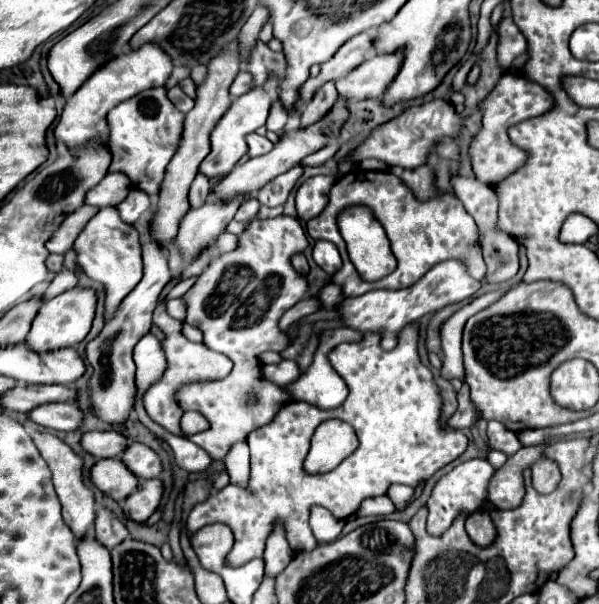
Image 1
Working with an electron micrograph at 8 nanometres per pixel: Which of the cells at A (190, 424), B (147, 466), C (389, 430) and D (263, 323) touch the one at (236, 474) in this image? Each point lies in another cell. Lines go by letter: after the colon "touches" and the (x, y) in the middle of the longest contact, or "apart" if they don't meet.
A: apart
B: apart
C: touches (248, 471)
D: touches (231, 446)

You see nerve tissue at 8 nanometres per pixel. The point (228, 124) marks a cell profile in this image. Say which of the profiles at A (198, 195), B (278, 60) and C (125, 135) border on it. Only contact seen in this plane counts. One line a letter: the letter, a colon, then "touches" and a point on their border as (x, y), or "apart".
A: touches (204, 176)
B: touches (267, 79)
C: apart

